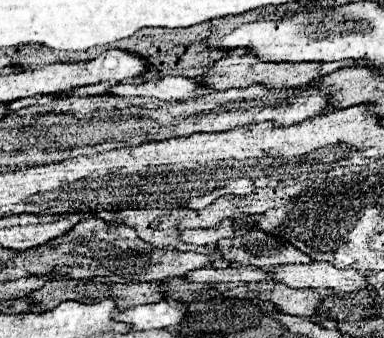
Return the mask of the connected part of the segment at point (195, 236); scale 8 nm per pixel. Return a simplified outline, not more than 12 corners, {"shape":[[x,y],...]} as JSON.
{"shape":[[234,220],[206,230],[186,230],[184,242],[208,246],[234,236]]}

